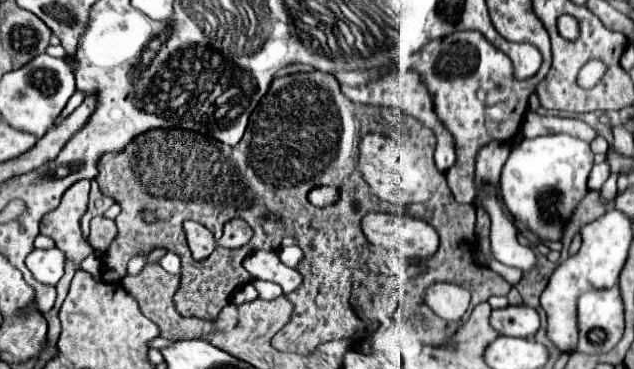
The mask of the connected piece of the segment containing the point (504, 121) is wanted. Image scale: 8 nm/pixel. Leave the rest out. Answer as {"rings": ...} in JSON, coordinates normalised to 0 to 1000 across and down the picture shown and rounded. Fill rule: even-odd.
{"rings":[[[746,81],[718,87],[677,114],[651,146],[648,168],[651,184],[664,195],[677,255],[686,271],[686,304],[715,363],[721,390],[721,439],[708,466],[702,466],[705,499],[721,547],[743,553],[749,542],[746,472],[756,401],[774,379],[800,385],[815,363],[831,304],[834,260],[869,184],[869,130],[860,130],[856,173],[834,217],[815,217],[809,206],[803,157],[787,141],[765,98]]]}

